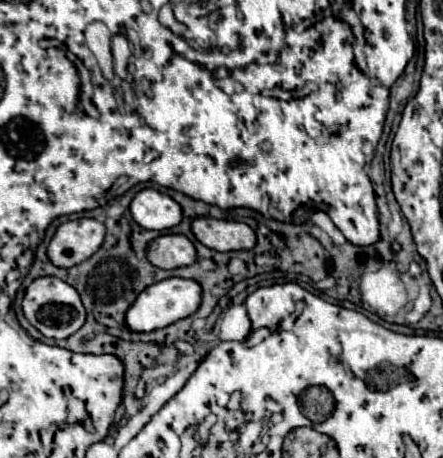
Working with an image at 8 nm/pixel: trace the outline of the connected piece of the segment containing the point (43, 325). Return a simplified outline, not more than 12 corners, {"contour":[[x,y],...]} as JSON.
{"contour":[[58,277],[34,279],[24,317],[50,339],[84,321],[76,289]]}

